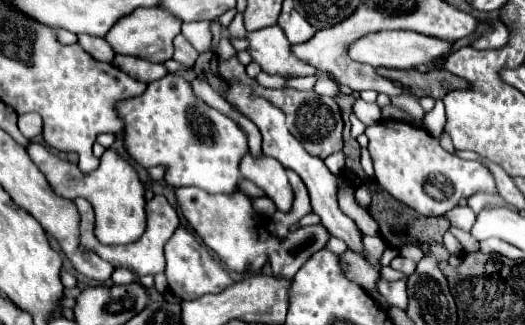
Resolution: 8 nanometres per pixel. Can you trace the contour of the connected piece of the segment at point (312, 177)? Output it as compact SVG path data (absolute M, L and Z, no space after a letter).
M227 83L227 99L231 103L235 103L241 113L245 117L249 117L261 131L263 135L263 155L267 157L273 157L277 159L283 167L287 169L293 169L301 179L303 183L307 185L307 191L309 191L309 197L311 197L311 207L313 211L321 217L321 225L335 237L343 239L351 251L361 251L361 233L357 231L353 219L349 219L337 205L337 177L331 175L331 171L325 167L325 163L313 155L309 155L301 143L287 131L285 127L285 115L283 111L279 111L279 107L271 105L269 101L261 99L261 97L253 97L249 87L245 85L239 85L239 83Z

